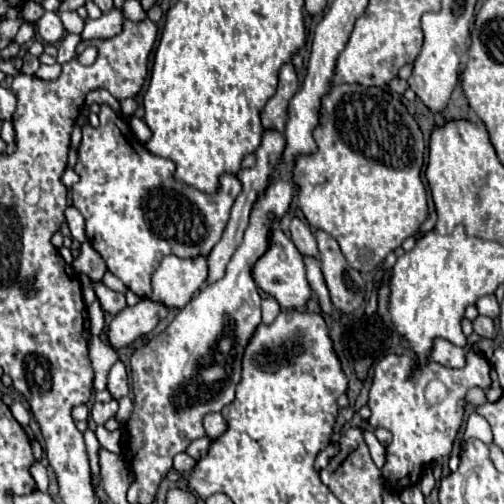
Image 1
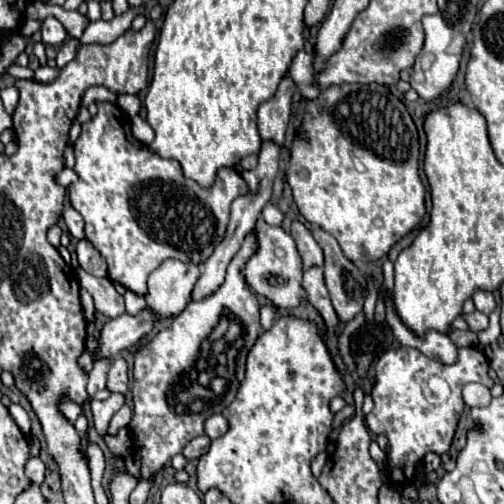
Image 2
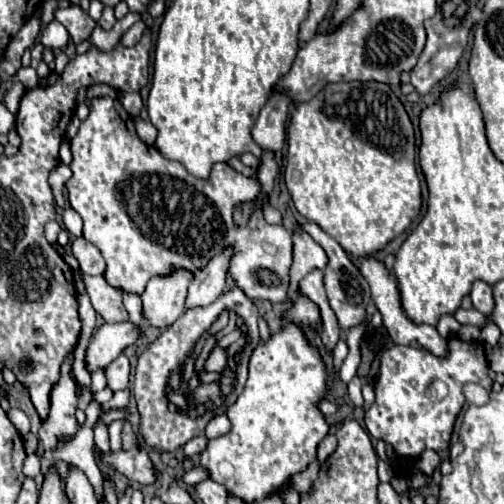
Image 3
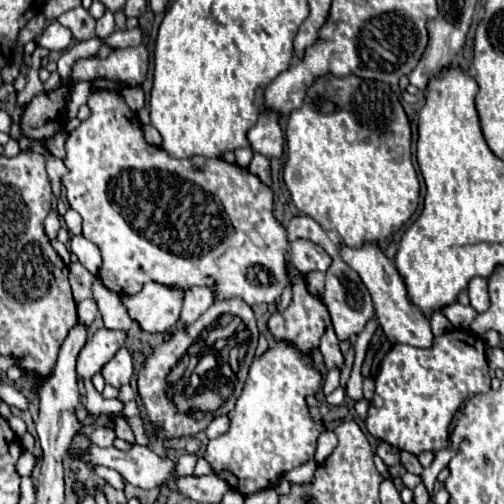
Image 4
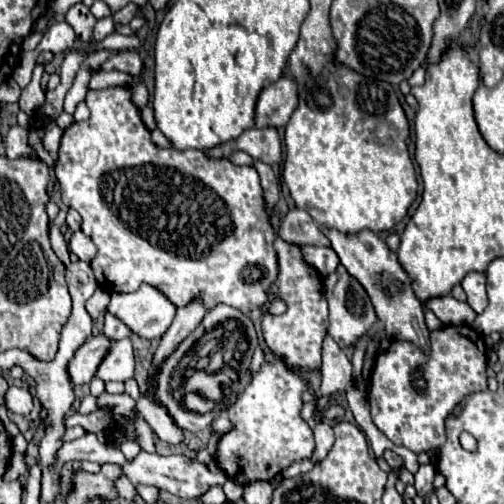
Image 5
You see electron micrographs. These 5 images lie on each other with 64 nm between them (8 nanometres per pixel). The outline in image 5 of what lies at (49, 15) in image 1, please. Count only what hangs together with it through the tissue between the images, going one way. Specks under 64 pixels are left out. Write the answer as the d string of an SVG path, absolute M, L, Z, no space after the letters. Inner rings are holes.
M54 22L52 26L48 26L44 30L44 36L38 44L38 52L44 52L44 50L50 50L50 52L66 52L74 46L76 42L76 34L72 32L72 28L68 28L68 24L62 22Z

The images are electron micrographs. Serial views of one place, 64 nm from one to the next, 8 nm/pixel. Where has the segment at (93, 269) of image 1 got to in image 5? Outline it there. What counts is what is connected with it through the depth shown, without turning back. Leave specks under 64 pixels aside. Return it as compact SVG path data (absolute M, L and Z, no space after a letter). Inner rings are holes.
M82 230L72 232L68 246L70 246L70 250L72 250L80 260L84 260L84 262L90 262L90 260L94 258L94 254L96 254L96 246L94 246L92 238L88 238Z

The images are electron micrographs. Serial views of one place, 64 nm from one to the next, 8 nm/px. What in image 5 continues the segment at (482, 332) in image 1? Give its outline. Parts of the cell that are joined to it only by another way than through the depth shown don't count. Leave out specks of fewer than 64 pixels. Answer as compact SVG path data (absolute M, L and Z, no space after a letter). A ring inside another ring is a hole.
M440 296L440 300L428 300L428 304L424 306L430 308L442 324L454 324L454 326L468 324L470 326L472 320L476 318L476 312L466 302L460 302L452 296Z

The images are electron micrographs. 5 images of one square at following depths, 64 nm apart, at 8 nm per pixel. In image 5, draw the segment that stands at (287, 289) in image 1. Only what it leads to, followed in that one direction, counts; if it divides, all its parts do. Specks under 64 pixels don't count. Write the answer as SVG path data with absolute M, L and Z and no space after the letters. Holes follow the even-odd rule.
M128 86L90 90L86 94L86 104L90 106L90 118L84 122L74 122L72 126L68 126L64 130L54 172L60 182L62 202L80 212L82 232L86 236L90 236L98 248L94 260L90 262L94 276L98 280L98 286L104 292L112 294L112 292L134 292L140 288L140 284L150 284L154 288L160 288L160 292L164 292L164 296L168 296L168 300L172 300L172 304L176 304L176 308L184 308L184 304L188 304L188 300L196 300L196 298L204 300L206 310L214 308L220 302L240 308L240 312L244 312L244 314L250 314L252 310L264 306L268 302L266 288L276 280L276 274L278 274L278 260L276 260L276 252L272 246L276 240L276 232L268 224L268 214L264 210L264 198L262 198L262 188L260 188L260 178L258 178L256 168L254 166L234 166L226 158L220 158L220 160L206 158L200 150L176 152L176 150L158 148L150 138L150 130L144 126L144 122L140 118L140 110L136 108L136 104L130 98Z

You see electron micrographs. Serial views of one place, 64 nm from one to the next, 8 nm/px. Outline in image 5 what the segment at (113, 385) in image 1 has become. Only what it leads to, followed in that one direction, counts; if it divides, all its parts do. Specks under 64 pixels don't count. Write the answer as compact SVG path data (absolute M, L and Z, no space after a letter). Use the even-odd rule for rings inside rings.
M130 336L126 340L114 342L108 350L108 356L100 362L96 376L100 380L128 380L134 376L134 354Z

